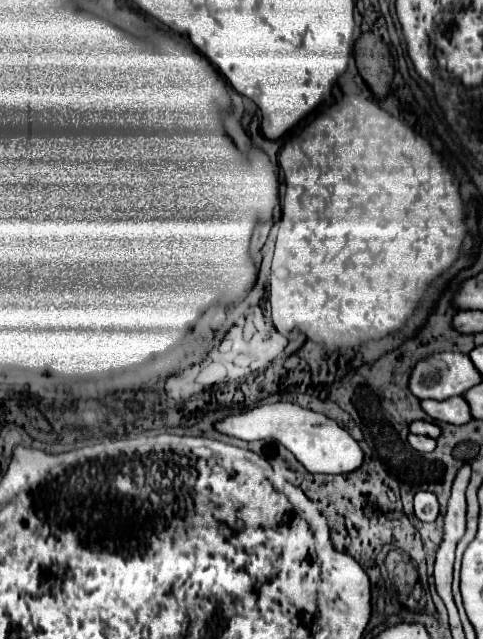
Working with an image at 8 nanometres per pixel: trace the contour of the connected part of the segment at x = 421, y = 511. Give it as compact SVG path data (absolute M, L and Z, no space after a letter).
M425 490L415 494L415 516L421 522L435 522L435 518L439 516L439 502L435 494Z

